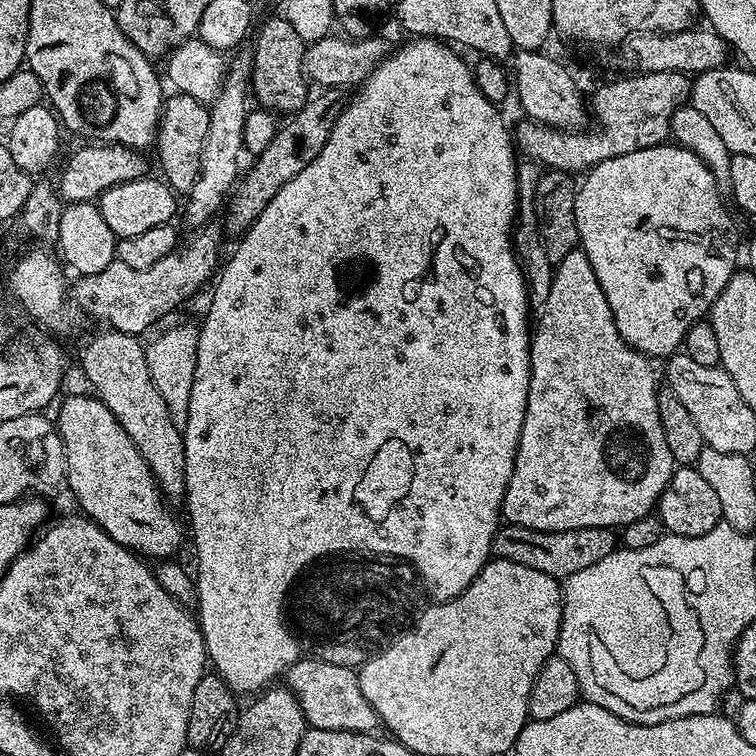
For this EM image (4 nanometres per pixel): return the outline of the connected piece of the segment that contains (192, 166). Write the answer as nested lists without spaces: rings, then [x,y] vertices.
[[[172,94],[165,99],[160,109],[160,122],[156,126],[154,153],[160,159],[163,179],[177,194],[186,194],[194,186],[200,173],[202,150],[206,146],[208,108],[194,98]]]

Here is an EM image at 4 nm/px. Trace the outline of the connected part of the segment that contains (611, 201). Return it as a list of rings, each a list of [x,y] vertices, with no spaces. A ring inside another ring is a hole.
[[[675,142],[639,148],[630,154],[622,154],[618,158],[603,160],[601,164],[588,169],[586,175],[579,181],[574,202],[574,218],[578,222],[578,234],[580,235],[579,247],[586,254],[590,266],[594,266],[594,278],[598,278],[598,286],[602,286],[602,294],[606,294],[606,302],[610,302],[610,310],[614,314],[618,334],[622,334],[625,342],[643,356],[667,358],[673,355],[683,345],[686,330],[690,330],[690,326],[694,326],[711,313],[712,304],[718,298],[718,294],[722,294],[722,290],[738,270],[736,224],[732,221],[732,216],[728,213],[720,192],[722,192],[721,185],[716,183],[714,174],[704,165],[702,158]]]

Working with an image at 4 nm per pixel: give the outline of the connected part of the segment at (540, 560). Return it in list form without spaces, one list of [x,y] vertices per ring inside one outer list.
[[[505,523],[496,529],[492,539],[492,556],[495,559],[518,562],[522,566],[530,566],[530,570],[542,570],[542,574],[550,574],[561,582],[567,580],[570,574],[578,574],[578,570],[586,570],[586,566],[594,566],[594,562],[602,562],[602,558],[617,551],[617,548],[617,533],[610,528],[535,532],[533,528]]]

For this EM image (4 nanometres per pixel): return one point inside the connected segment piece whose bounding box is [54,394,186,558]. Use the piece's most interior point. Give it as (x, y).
(114, 485)

